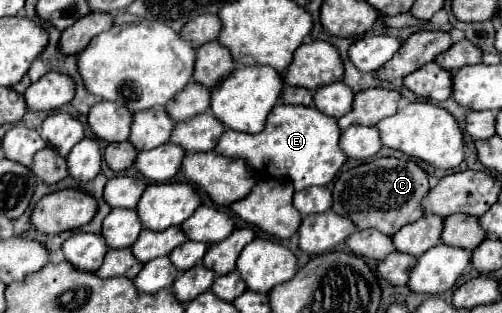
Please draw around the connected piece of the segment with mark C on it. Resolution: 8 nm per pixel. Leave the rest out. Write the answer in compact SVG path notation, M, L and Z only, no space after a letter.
M381 157L343 171L333 183L333 211L353 221L357 229L379 229L383 235L395 235L403 225L423 217L421 199L429 191L427 173L413 159Z

